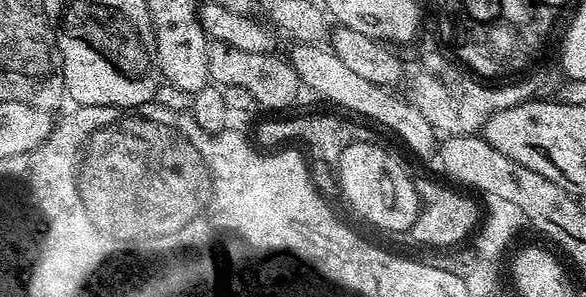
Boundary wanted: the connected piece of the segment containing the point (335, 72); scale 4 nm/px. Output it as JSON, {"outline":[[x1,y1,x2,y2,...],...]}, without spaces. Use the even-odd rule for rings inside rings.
{"outline":[[304,43,300,48,300,56,296,59,296,68,299,72,300,83,307,89,311,88,319,95,331,100,341,106,347,106,353,110,359,109,367,116,368,121,376,125,381,124,397,134,406,146,419,156,431,157,436,153,439,145,439,138,436,130,420,110,408,99,395,96,390,89,382,89,377,84,371,84,360,78,345,63,341,62,334,54,334,51,321,47,317,44],[375,120,375,121,373,121],[379,123,379,124,378,124]]}

